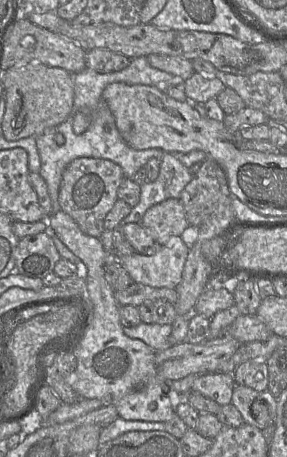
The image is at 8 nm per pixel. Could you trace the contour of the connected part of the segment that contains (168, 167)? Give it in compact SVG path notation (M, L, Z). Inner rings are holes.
M165 153L160 161L157 179L141 185L139 203L122 220L121 226L128 223L140 223L147 210L155 204L169 198L179 199L181 192L193 178L192 170L171 153Z

